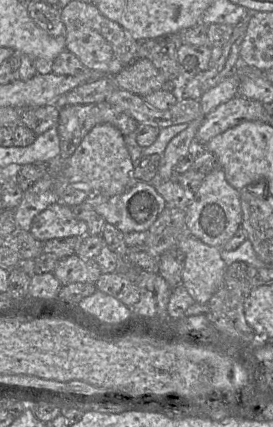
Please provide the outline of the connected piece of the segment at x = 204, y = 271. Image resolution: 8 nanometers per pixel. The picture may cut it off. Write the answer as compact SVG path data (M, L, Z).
M188 233L179 239L177 247L185 255L182 285L195 302L207 304L223 283L227 268L221 249L207 245Z

